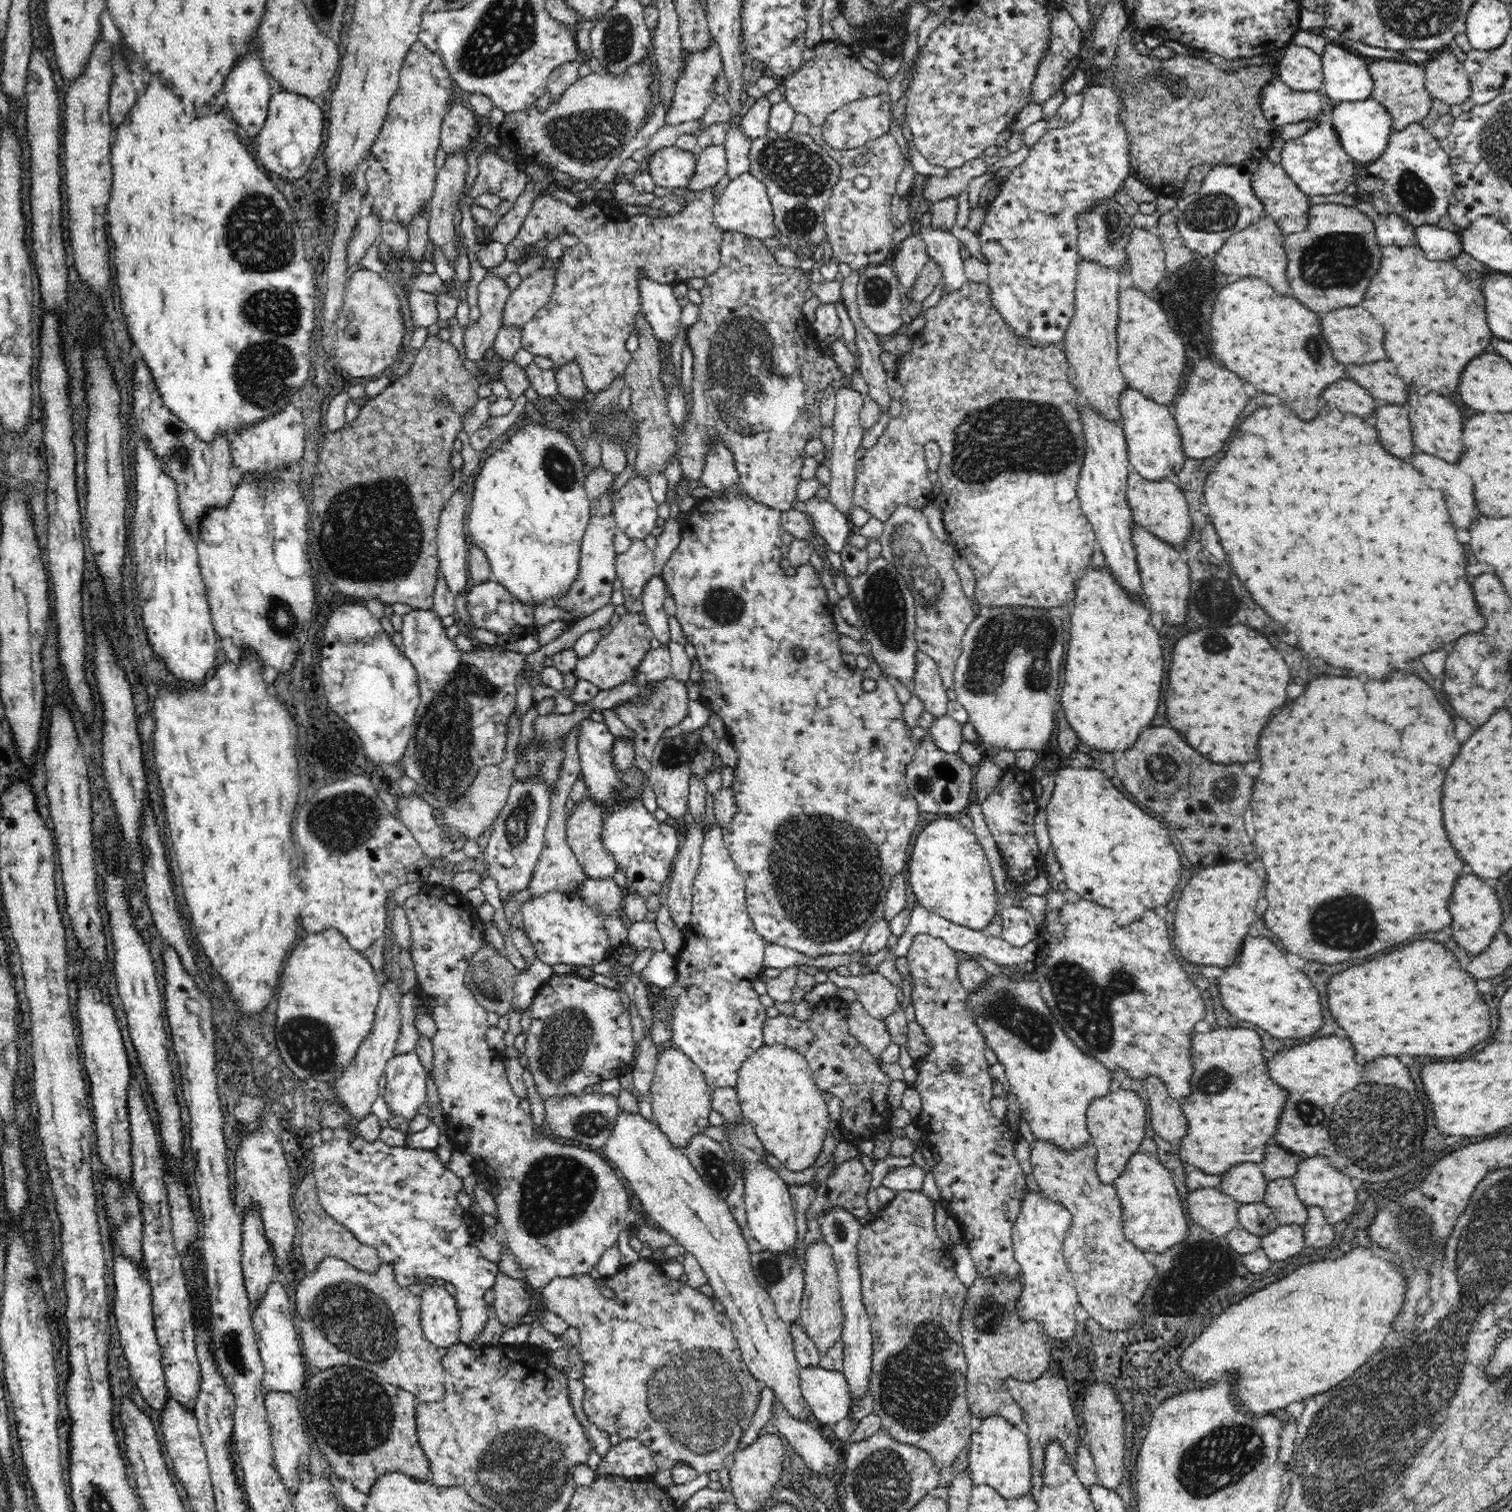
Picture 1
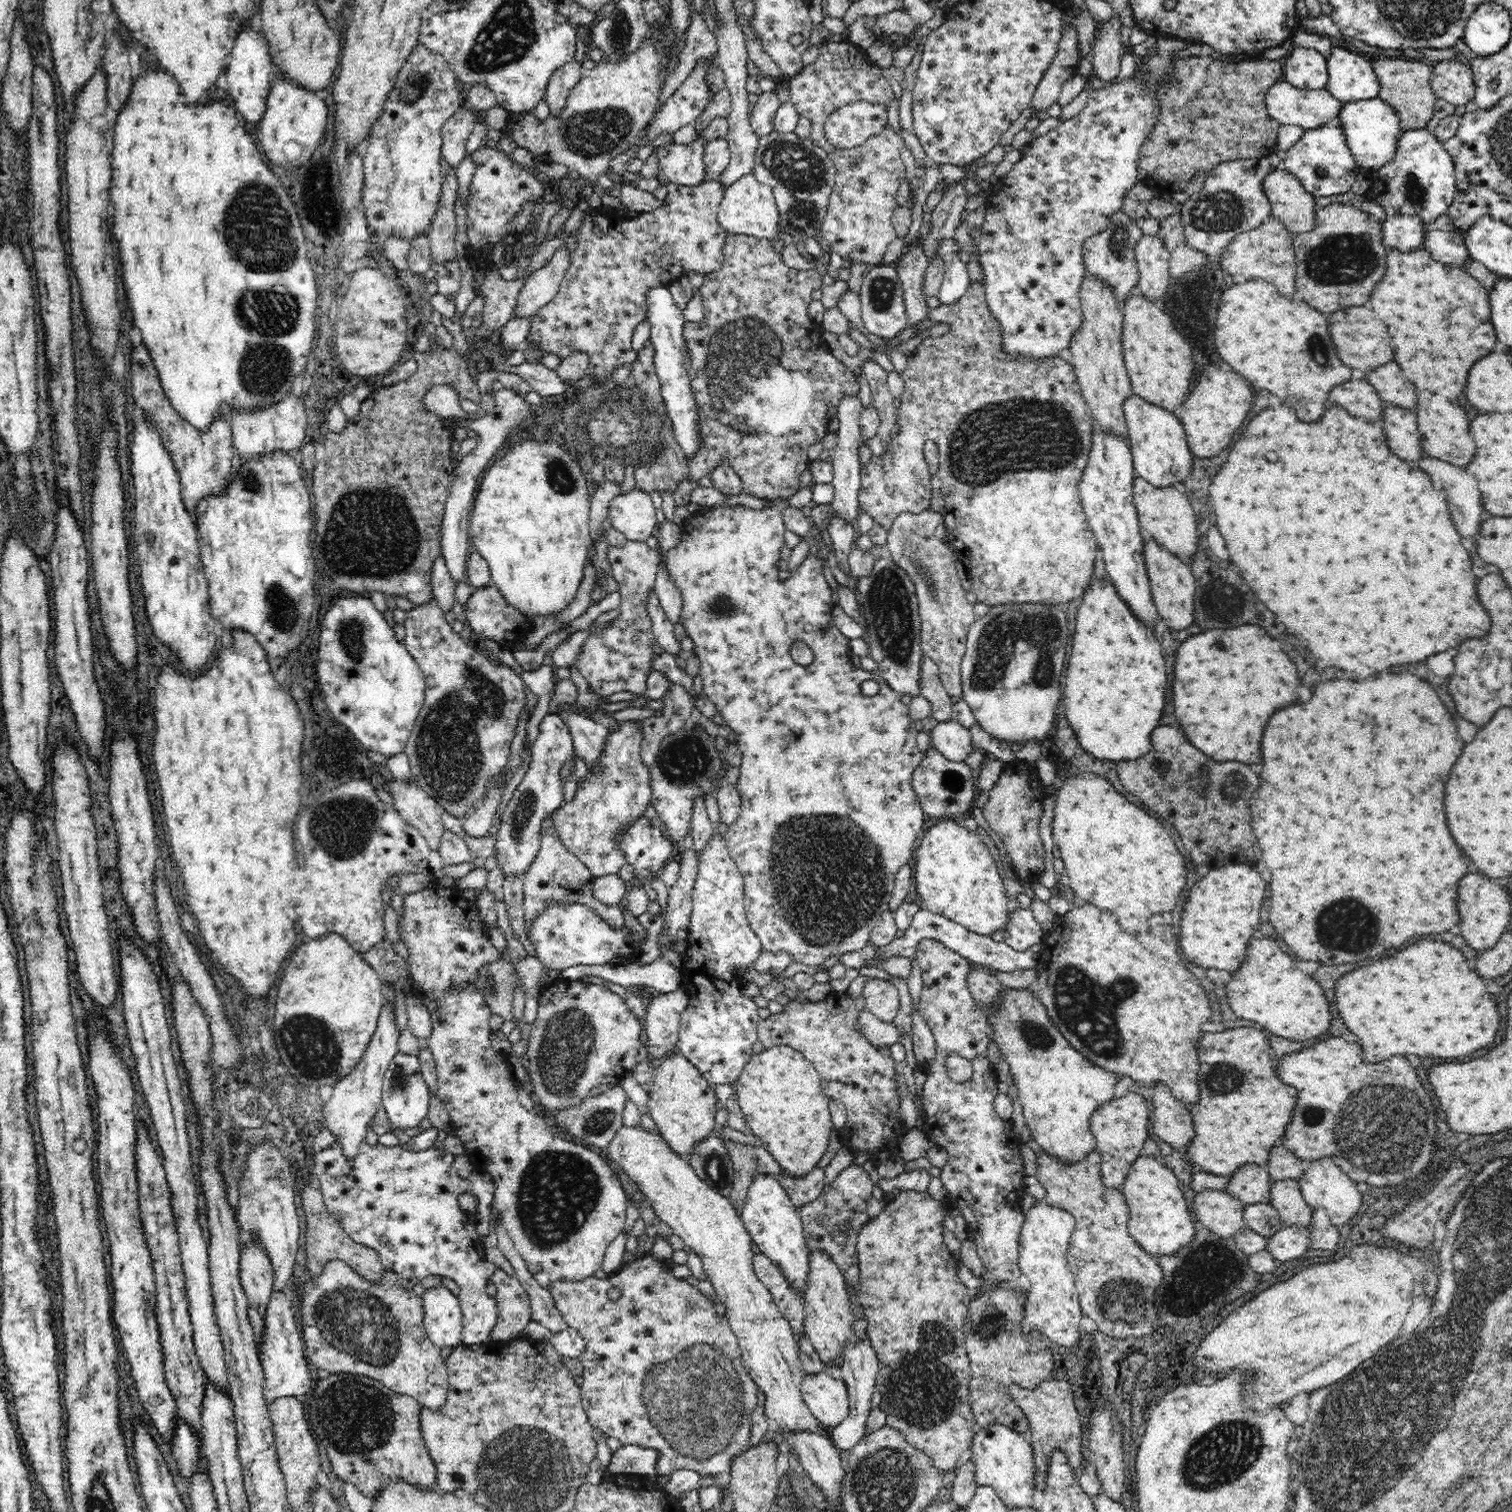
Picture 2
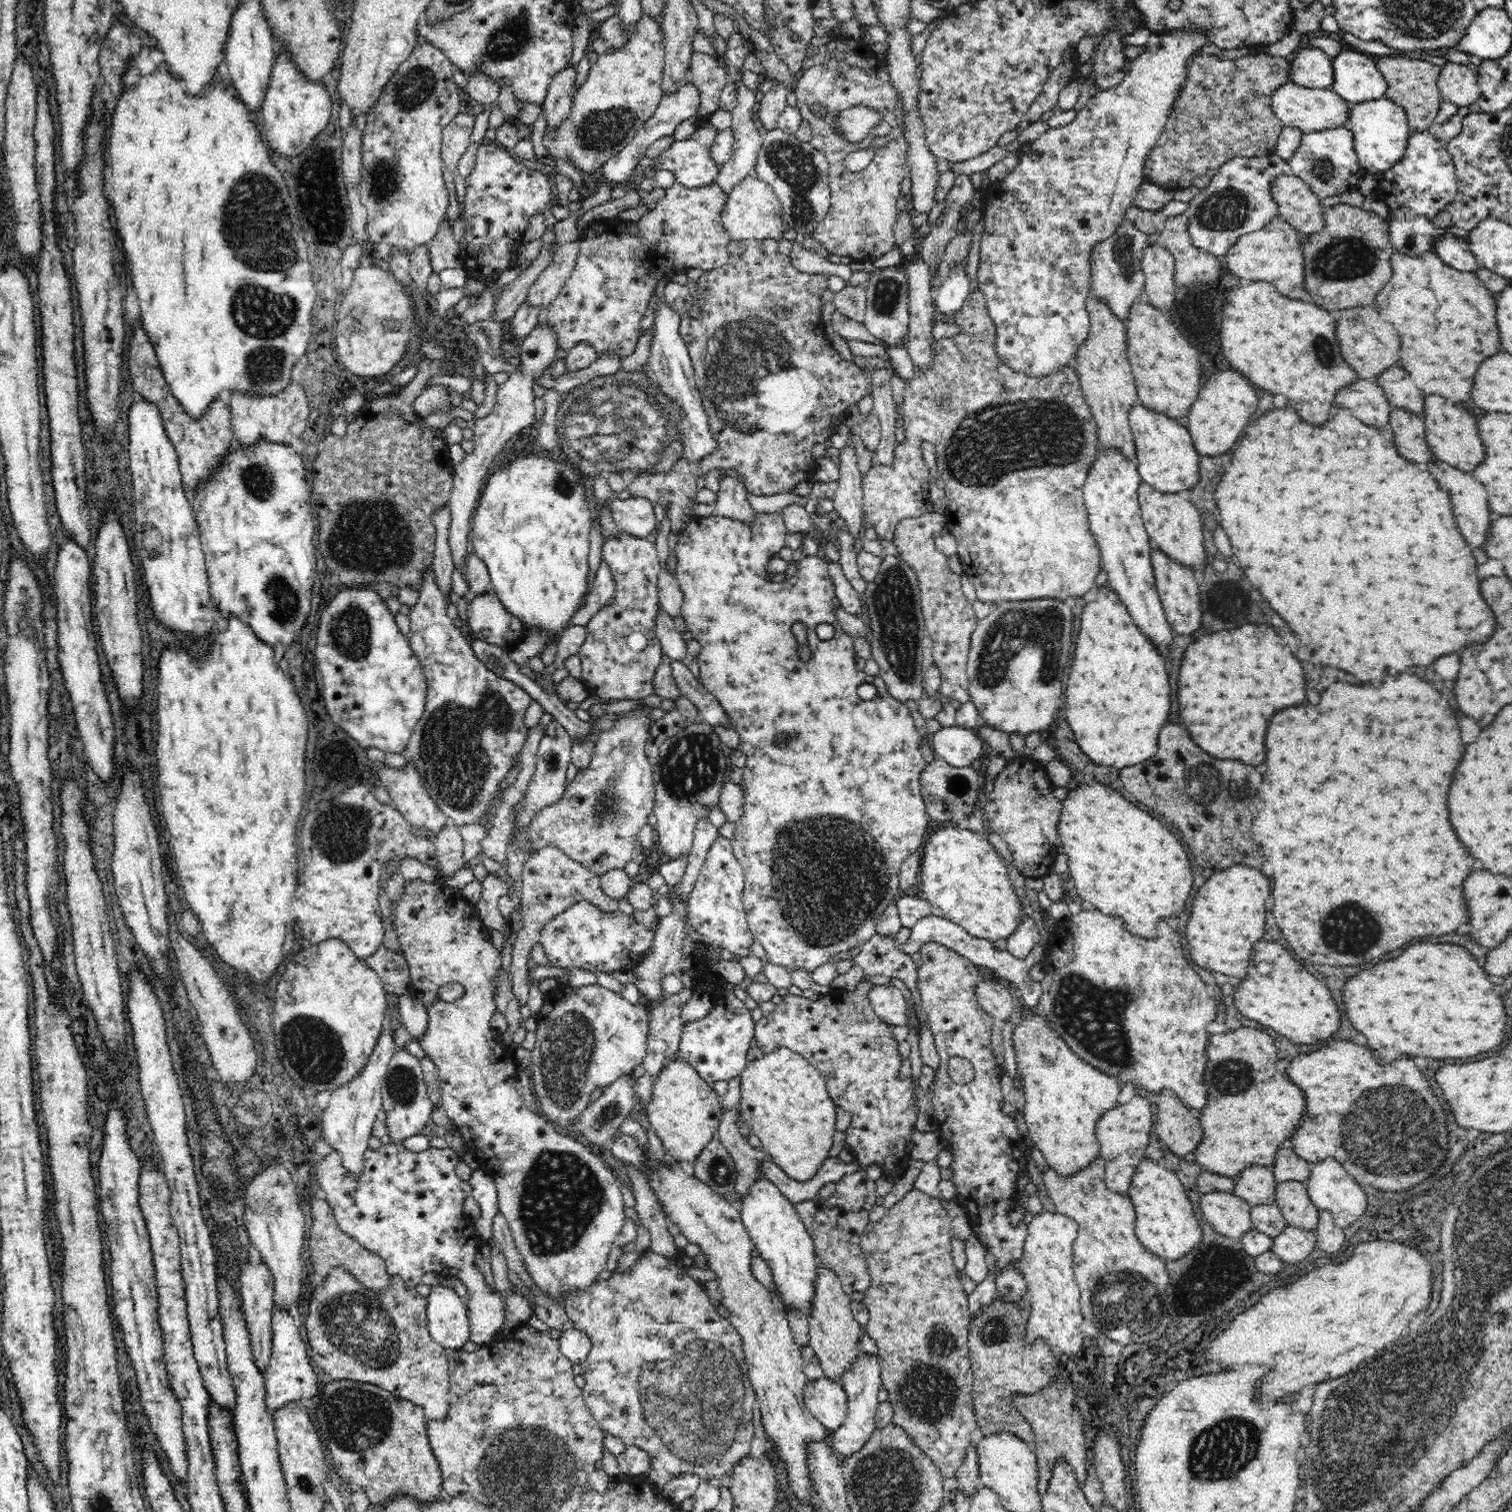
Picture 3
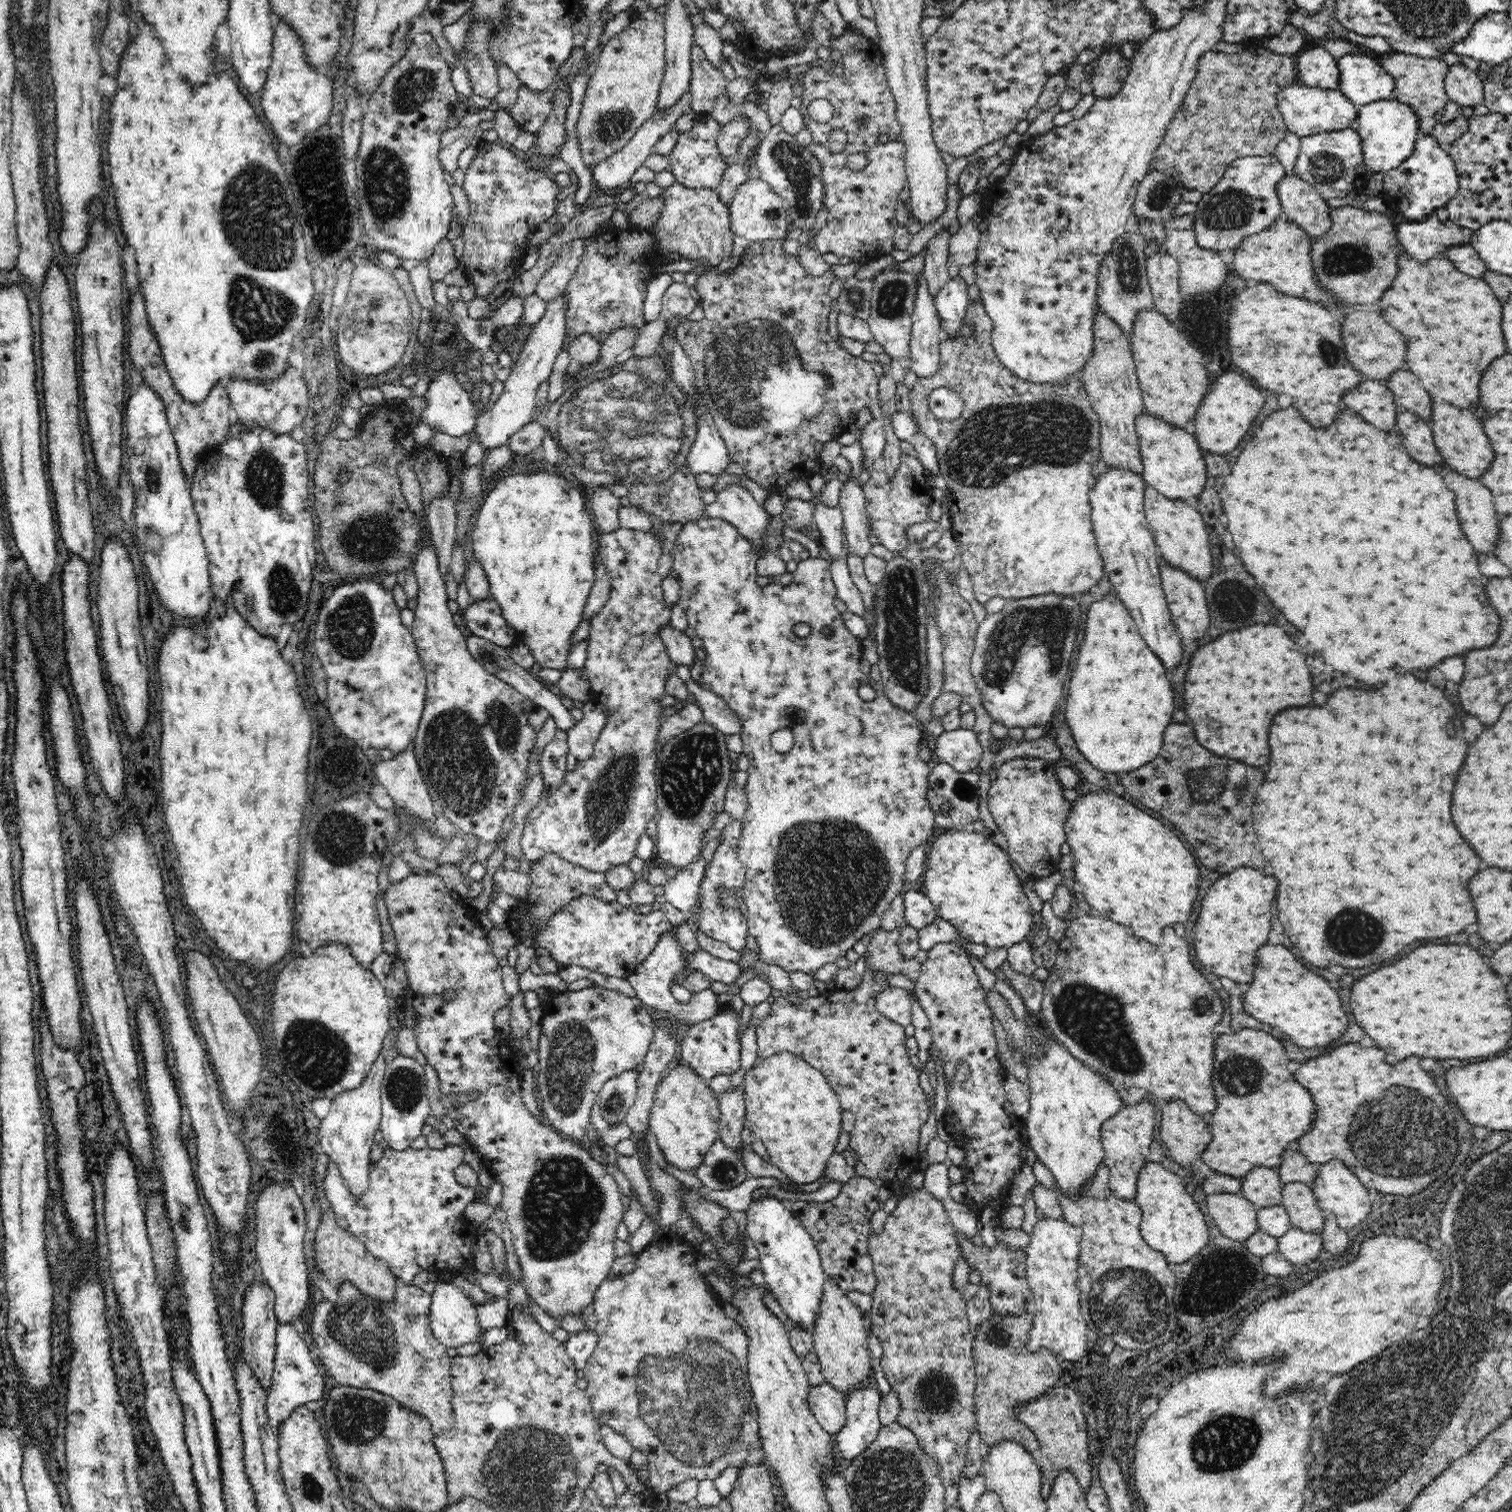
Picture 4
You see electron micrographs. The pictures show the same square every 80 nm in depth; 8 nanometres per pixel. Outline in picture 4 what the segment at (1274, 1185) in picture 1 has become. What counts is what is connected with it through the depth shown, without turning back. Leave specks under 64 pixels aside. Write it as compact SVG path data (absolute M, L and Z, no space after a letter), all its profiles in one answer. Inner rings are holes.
M1302 1182L1283 1184L1281 1206L1286 1209L1292 1227L1318 1235L1323 1232L1324 1211L1318 1206L1311 1185Z

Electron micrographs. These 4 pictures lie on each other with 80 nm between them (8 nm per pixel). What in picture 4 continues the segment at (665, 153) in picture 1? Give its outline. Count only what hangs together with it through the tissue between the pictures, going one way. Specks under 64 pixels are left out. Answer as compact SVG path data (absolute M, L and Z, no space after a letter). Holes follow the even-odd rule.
M709 114L699 115L691 130L680 134L677 143L668 155L668 169L675 176L676 182L692 189L717 190L718 184L722 180L722 174L726 172L728 163L732 161L728 158L722 158L717 149L716 138L721 127L720 123L716 122Z

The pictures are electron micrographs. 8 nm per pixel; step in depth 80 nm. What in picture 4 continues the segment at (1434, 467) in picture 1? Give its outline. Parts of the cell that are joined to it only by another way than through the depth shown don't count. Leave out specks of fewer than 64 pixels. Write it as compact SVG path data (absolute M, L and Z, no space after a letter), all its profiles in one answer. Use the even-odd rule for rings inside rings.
M1446 463L1436 465L1436 472L1440 476L1446 478L1446 484L1450 486L1452 492L1456 492L1456 504L1458 504L1458 518L1462 524L1464 534L1468 536L1470 544L1474 546L1476 552L1482 554L1492 554L1494 552L1494 542L1498 542L1498 520L1496 520L1496 510L1494 510L1494 498L1490 494L1490 490L1486 490L1486 486L1482 486L1476 480L1464 478L1460 474L1456 474L1454 470L1450 470ZM1444 464L1444 466L1442 466Z

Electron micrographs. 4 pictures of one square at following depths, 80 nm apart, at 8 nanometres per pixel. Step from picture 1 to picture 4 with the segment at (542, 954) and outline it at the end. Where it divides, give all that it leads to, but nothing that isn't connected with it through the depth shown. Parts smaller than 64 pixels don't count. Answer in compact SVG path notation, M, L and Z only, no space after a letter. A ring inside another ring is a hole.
M582 895L547 918L546 924L537 930L535 948L546 948L560 968L580 966L608 976L626 978L645 962L656 948L658 938L671 927L676 929L660 909L642 914L617 901L606 903L594 895Z

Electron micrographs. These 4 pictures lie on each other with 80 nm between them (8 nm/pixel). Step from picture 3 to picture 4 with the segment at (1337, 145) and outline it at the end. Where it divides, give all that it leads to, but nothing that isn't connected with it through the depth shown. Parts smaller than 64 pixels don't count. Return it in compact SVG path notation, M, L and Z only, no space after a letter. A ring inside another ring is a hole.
M1352 127L1301 137L1301 150L1294 164L1294 174L1309 182L1327 200L1362 192L1369 176L1362 160L1360 137Z

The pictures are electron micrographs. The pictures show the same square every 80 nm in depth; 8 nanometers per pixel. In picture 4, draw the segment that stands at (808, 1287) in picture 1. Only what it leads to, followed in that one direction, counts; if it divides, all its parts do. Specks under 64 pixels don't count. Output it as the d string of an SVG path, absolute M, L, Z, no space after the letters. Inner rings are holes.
M827 1277L822 1284L822 1299L819 1303L819 1312L814 1322L811 1340L814 1341L813 1352L820 1361L821 1371L825 1382L837 1387L842 1394L850 1390L852 1384L862 1382L870 1375L873 1365L870 1362L868 1349L868 1335L864 1326L863 1314L847 1298L847 1294L836 1282Z

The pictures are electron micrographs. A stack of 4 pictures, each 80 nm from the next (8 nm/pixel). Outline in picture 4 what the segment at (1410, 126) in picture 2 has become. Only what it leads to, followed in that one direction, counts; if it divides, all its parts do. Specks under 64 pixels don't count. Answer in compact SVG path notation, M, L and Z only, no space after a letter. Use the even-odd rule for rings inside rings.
M1391 52L1387 58L1382 59L1380 65L1386 73L1394 77L1394 94L1392 98L1410 105L1418 115L1418 130L1421 134L1431 134L1440 123L1440 116L1448 102L1444 78L1448 71L1448 64L1441 59L1422 58L1408 53Z

